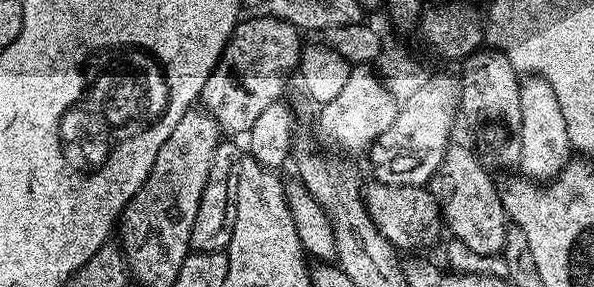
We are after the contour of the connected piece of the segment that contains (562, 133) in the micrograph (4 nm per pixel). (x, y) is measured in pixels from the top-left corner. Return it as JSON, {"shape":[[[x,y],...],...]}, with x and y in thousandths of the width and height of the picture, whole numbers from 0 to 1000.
{"shape":[[[887,261],[874,286],[877,303],[877,547],[872,585],[880,589],[879,613],[901,638],[921,638],[941,613],[963,557],[965,523],[958,456],[951,443],[951,401],[944,401],[944,369],[938,359],[938,331],[931,331],[931,303],[912,268]]]}

